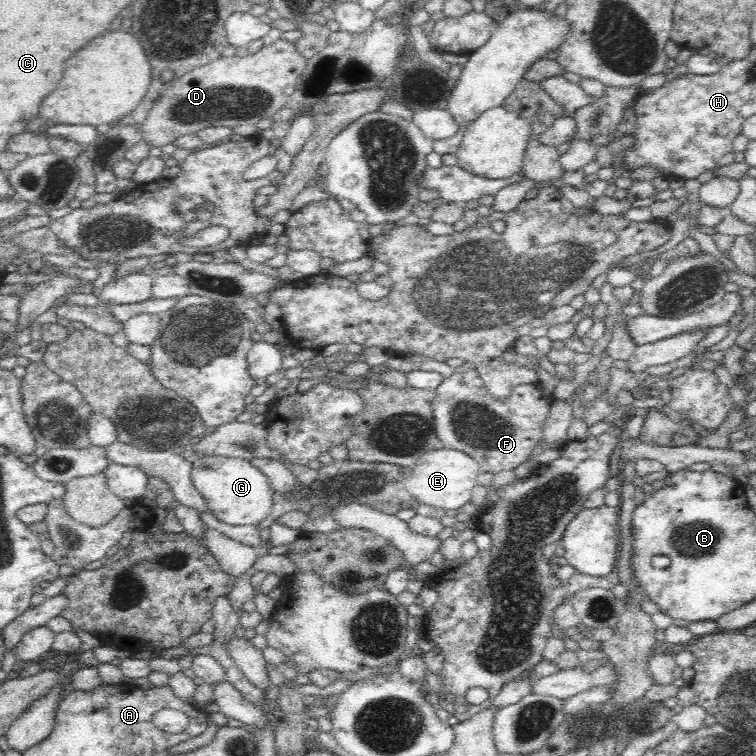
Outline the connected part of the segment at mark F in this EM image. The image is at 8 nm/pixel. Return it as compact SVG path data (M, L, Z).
M470 368L466 372L453 373L444 378L438 385L432 401L432 413L434 427L444 448L461 451L469 455L480 466L481 472L492 475L504 471L514 471L532 455L532 450L541 442L543 423L549 416L553 397L549 397L542 384L517 386L506 398L494 398L489 396L484 381L476 368Z

